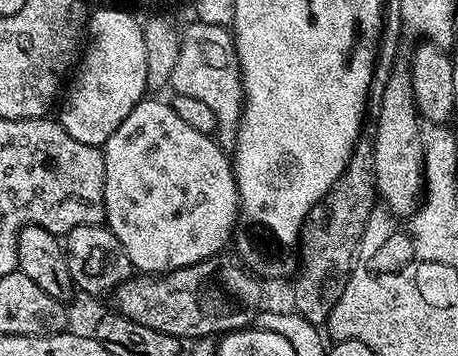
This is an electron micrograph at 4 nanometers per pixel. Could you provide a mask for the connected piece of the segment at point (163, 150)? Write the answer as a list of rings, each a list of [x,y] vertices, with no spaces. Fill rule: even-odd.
[[[145,99],[136,104],[134,111],[130,111],[130,115],[126,115],[126,119],[122,119],[118,131],[114,131],[114,135],[110,135],[110,139],[102,147],[104,150],[104,166],[106,167],[106,179],[104,180],[106,224],[118,239],[118,243],[122,243],[133,270],[144,275],[167,275],[174,272],[175,269],[188,268],[192,264],[197,264],[225,252],[223,250],[224,244],[231,239],[232,228],[236,225],[236,217],[238,221],[241,216],[242,208],[240,206],[240,193],[236,190],[236,176],[232,173],[232,162],[229,154],[227,152],[223,153],[212,140],[213,138],[209,134],[194,131],[194,127],[190,127],[190,123],[182,123],[178,111],[174,111],[167,100],[151,101],[151,99]]]

